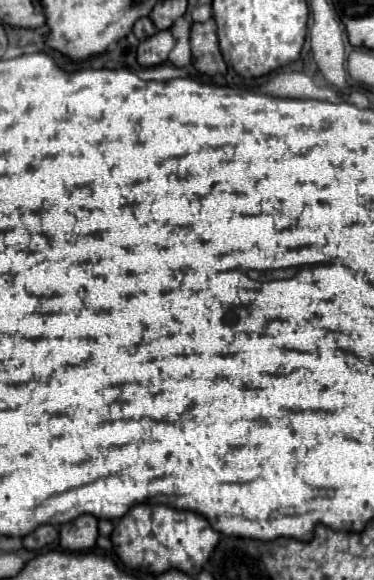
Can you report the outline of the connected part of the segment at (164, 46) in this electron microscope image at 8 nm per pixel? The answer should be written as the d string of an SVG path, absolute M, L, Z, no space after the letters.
M170 30L156 32L154 36L142 40L140 46L138 46L140 66L160 66L160 64L164 64L174 46L176 46L176 40L174 40Z

